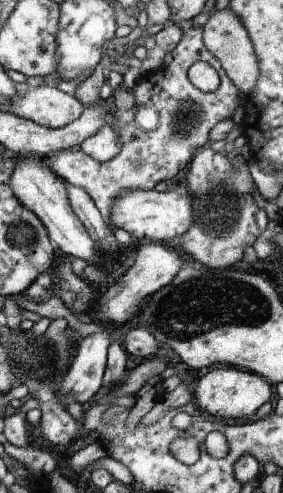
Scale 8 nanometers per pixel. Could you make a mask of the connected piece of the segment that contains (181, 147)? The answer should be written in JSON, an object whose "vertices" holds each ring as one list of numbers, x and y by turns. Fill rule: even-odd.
{"vertices":[[193,18,185,19,184,21,178,22,178,24,183,31,183,36,181,42,178,42,177,46,172,50,171,62,169,62,166,67,162,65,155,71,145,73,140,77,139,84,136,84,132,88,133,93,143,92,143,94,151,96,151,94,149,94,151,90,147,88,147,84,149,84,149,82,161,82,161,94,159,94,159,98,155,98,155,94,153,94,153,98,151,98,151,100,153,100,153,108,159,108,159,121,161,121,161,126,153,128,153,130,147,130,141,127,132,117,136,114,137,103,135,103,131,109,113,108,111,113,122,120,120,123,120,120,116,120,110,126,119,133,122,145,120,151,111,158,110,161,99,162,82,150,71,149,63,149,62,151,52,153,44,158,44,161,51,167,51,170,59,176,59,178,64,179,67,184,86,189,90,198,94,200,94,203,100,210,105,222,110,226,112,233,115,227,110,224,110,210,114,198,116,200,116,196,119,193,124,193,125,191,133,189,151,190,154,189,155,185,159,184,159,182,175,178,175,176,181,172,181,169,189,166,190,160,201,148,209,145,210,130,219,121,231,119,235,109,244,102,239,96,237,86,235,86,235,83,227,76,227,73,223,70,217,57,207,50,203,38,203,26,195,24],[197,61,207,61,219,73,220,83,217,90,205,92,199,90,199,88,193,86,193,84,189,82,187,71,189,67]]}

